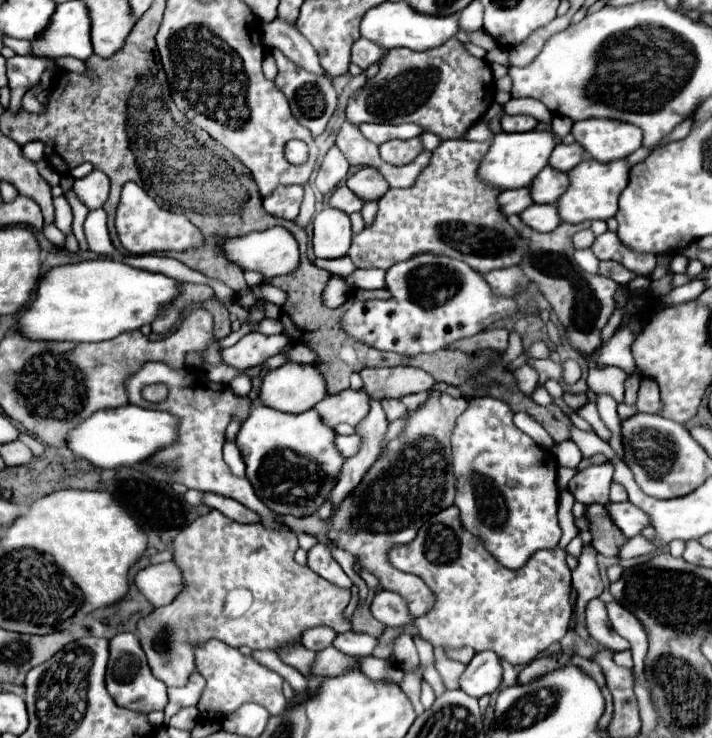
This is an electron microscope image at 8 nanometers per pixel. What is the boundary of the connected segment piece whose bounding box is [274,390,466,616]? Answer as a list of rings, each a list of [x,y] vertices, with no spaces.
[[[430,390],[428,400],[418,412],[406,414],[404,430],[388,442],[374,466],[364,474],[362,482],[332,510],[330,518],[284,518],[276,514],[278,524],[286,524],[294,532],[310,534],[326,540],[356,556],[360,568],[372,572],[384,590],[404,596],[412,616],[426,614],[434,604],[432,590],[414,574],[404,574],[390,566],[388,550],[394,544],[410,542],[418,528],[438,510],[454,504],[454,476],[450,468],[450,430],[454,420],[466,408],[462,398],[452,398],[440,390]]]

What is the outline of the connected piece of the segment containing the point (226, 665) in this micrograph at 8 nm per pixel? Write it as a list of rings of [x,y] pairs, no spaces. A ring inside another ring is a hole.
[[[208,640],[206,644],[196,648],[196,670],[206,678],[206,688],[198,702],[202,720],[220,720],[244,702],[256,702],[270,714],[280,714],[280,710],[286,710],[288,706],[282,694],[284,680],[280,674],[258,664],[256,660],[252,660],[252,656],[242,656],[236,648],[220,640]]]

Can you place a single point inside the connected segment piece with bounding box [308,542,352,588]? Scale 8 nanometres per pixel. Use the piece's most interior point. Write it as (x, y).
(320, 559)

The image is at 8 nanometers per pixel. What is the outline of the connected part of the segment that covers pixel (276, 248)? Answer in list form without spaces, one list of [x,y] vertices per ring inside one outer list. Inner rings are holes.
[[[276,226],[276,228],[268,228],[264,232],[250,232],[244,238],[230,238],[224,242],[222,246],[224,254],[240,264],[244,270],[258,270],[264,274],[264,282],[272,276],[282,276],[282,274],[290,274],[296,266],[298,266],[298,242],[294,238],[294,234],[290,230],[286,230],[284,226]]]

